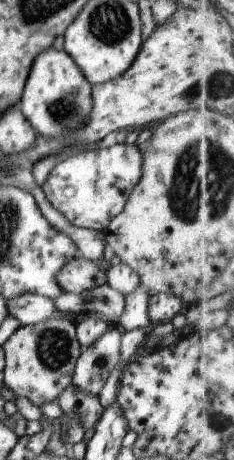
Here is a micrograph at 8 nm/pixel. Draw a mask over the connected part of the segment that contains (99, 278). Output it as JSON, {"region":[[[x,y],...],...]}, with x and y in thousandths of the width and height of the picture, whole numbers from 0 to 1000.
{"region":[[[329,559],[248,596],[248,620],[295,639],[385,633],[457,617],[457,587],[427,585],[397,567]]]}

